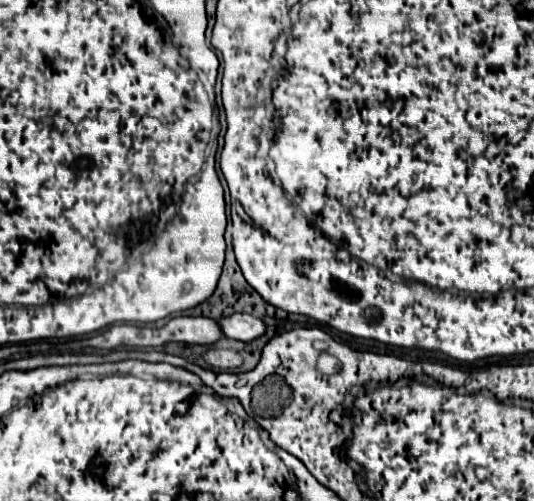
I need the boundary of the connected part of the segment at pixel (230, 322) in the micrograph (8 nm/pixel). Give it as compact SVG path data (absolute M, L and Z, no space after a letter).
M231 314L229 318L217 320L225 338L251 342L265 332L265 324L251 314Z

